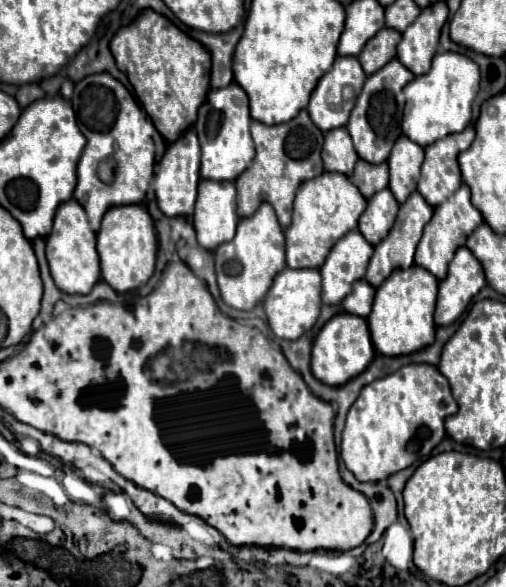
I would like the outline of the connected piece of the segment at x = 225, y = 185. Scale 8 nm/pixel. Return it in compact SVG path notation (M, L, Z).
M201 179L193 217L199 245L211 251L221 243L231 241L237 221L235 183Z

